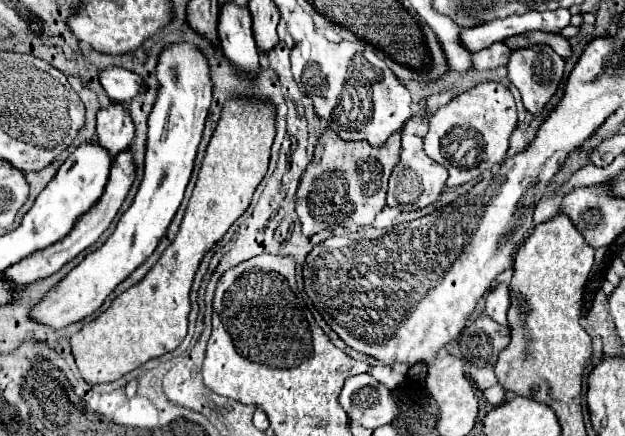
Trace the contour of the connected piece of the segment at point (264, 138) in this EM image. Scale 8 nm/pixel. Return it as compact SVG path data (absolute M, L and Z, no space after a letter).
M234 96L234 98L226 100L226 104L222 108L220 122L218 122L218 126L212 134L212 140L206 148L206 156L204 156L202 168L198 172L198 182L196 182L192 198L188 202L178 236L164 250L162 258L156 262L156 266L150 270L150 274L146 274L146 278L142 282L134 284L130 290L116 296L108 310L104 310L96 320L84 324L82 330L70 338L72 356L76 360L80 376L88 384L114 382L114 380L126 376L128 372L140 368L144 362L158 358L162 354L174 352L180 346L180 342L186 336L186 328L188 328L190 286L192 286L194 274L198 270L198 264L204 258L204 254L226 234L226 230L232 226L232 222L236 218L240 218L244 214L244 210L248 208L256 186L260 184L260 180L264 178L264 174L268 170L270 146L274 142L274 134L276 134L276 106L272 102L258 100L258 98L242 98L242 96Z

